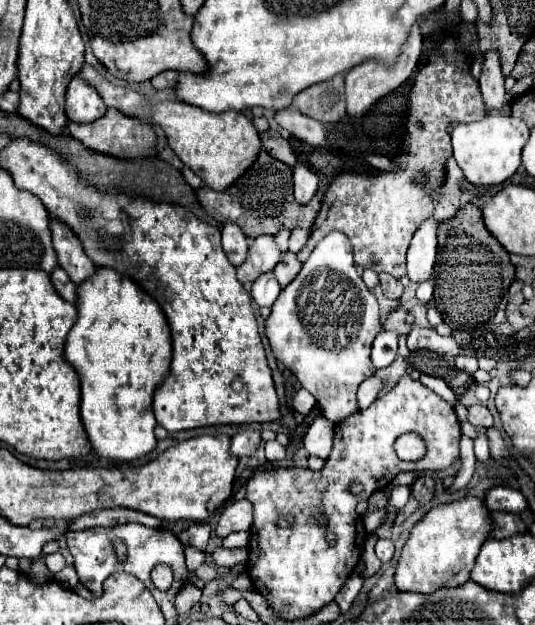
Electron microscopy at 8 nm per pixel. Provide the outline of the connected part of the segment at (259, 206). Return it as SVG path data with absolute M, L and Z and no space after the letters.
M265 150L259 154L257 162L225 192L215 192L211 188L201 188L197 190L197 198L205 212L217 220L219 224L225 222L235 222L243 228L243 232L249 238L257 238L261 234L277 234L281 228L293 230L293 228L311 228L315 222L322 199L315 195L307 206L301 206L293 198L293 170L271 158Z

